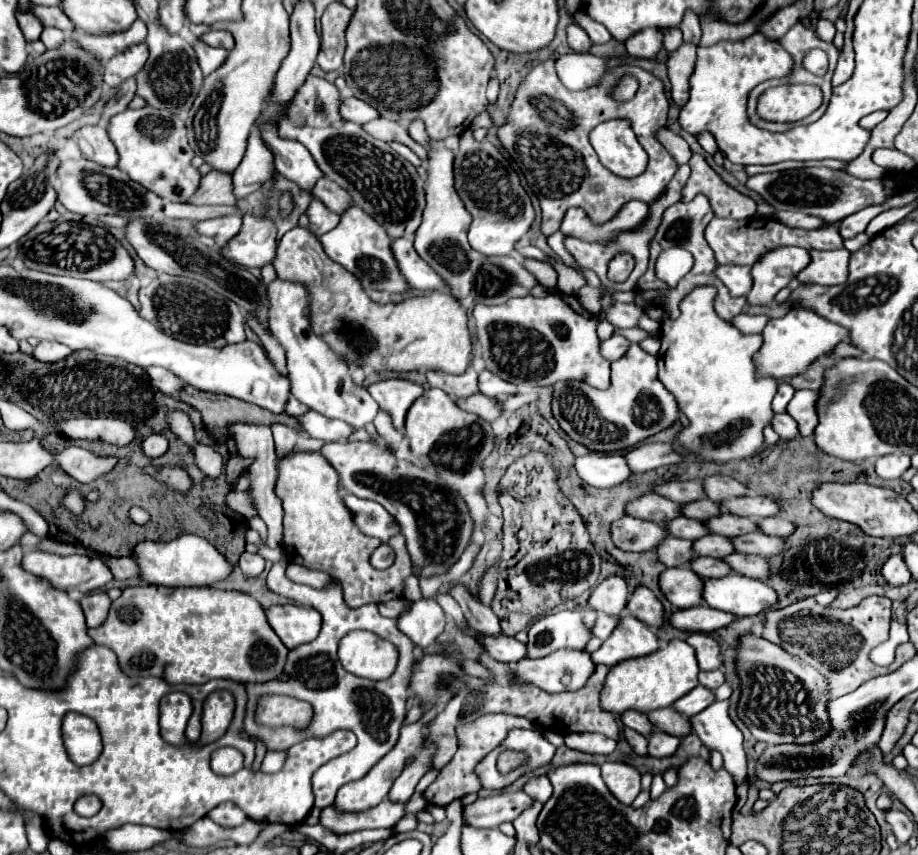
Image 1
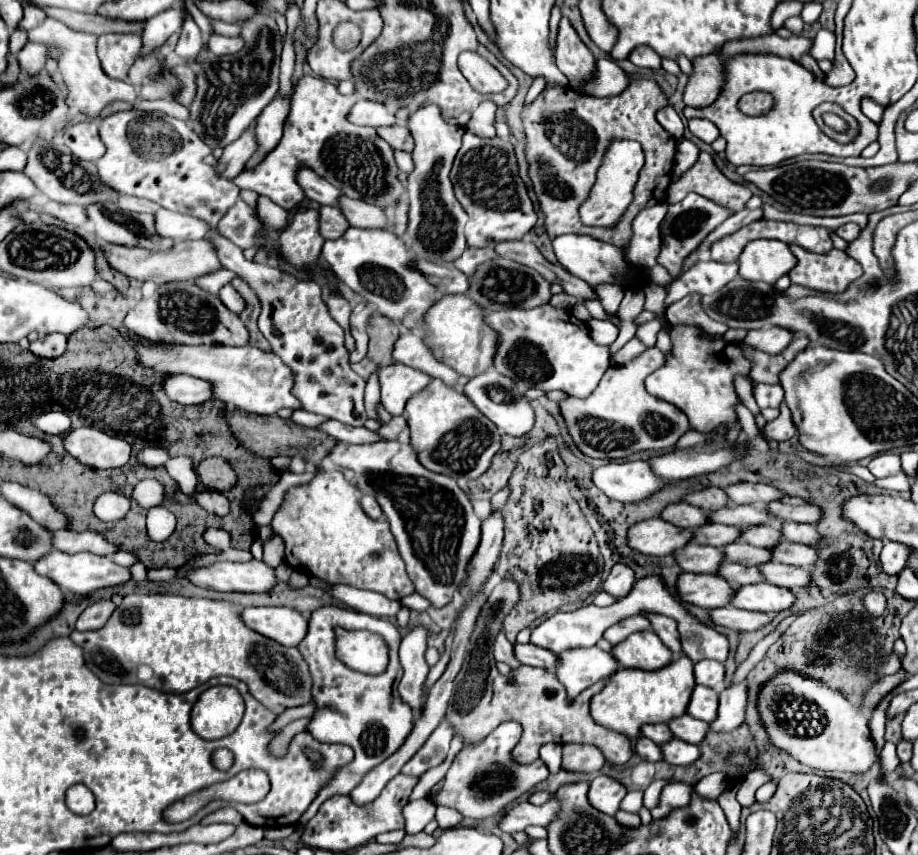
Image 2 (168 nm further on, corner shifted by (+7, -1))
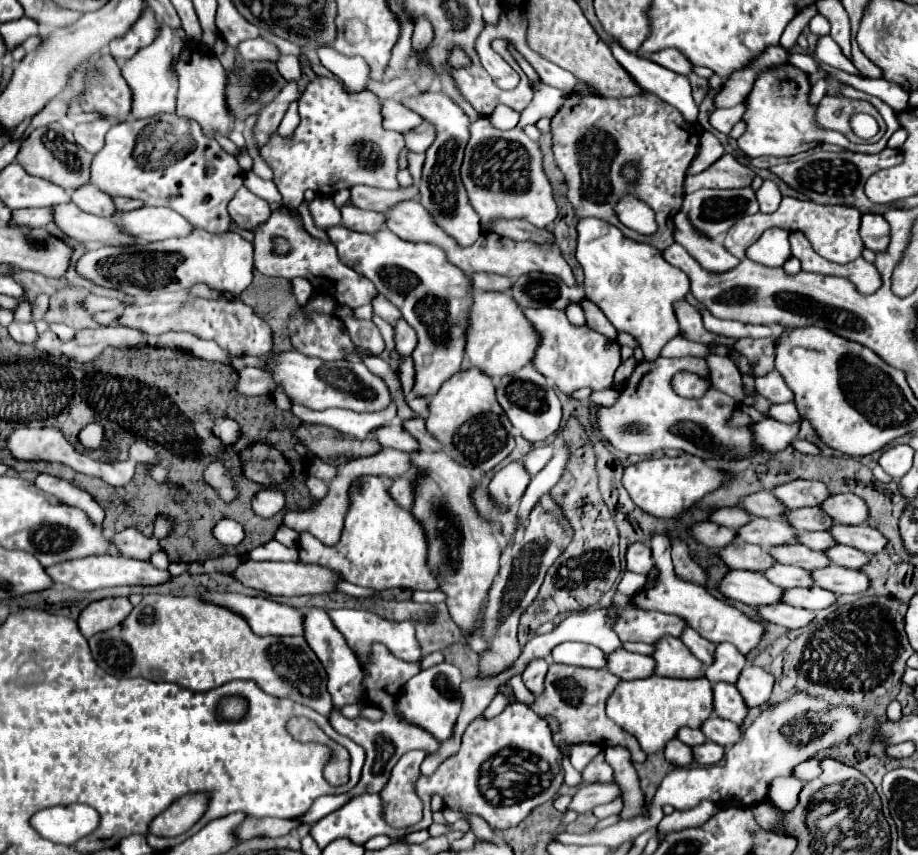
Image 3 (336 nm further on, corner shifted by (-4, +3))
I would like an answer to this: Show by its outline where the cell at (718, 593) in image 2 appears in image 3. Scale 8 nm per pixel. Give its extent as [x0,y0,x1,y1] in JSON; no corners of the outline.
[720,571,784,607]

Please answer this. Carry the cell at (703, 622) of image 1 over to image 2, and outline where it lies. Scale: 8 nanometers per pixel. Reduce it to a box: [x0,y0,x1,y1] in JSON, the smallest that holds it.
[709,607,775,631]

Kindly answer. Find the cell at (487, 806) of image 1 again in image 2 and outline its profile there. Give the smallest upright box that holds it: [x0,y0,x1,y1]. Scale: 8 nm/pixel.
[497,801,559,833]

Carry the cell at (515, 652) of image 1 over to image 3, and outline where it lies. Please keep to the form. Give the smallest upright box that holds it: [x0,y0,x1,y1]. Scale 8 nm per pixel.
[552,643,606,669]

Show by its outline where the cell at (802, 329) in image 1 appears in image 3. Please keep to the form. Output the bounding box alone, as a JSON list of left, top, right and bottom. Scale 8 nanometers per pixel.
[688,293,770,339]

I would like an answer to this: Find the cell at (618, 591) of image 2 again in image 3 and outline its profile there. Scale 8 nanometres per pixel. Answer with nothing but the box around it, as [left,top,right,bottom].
[626,543,652,575]

